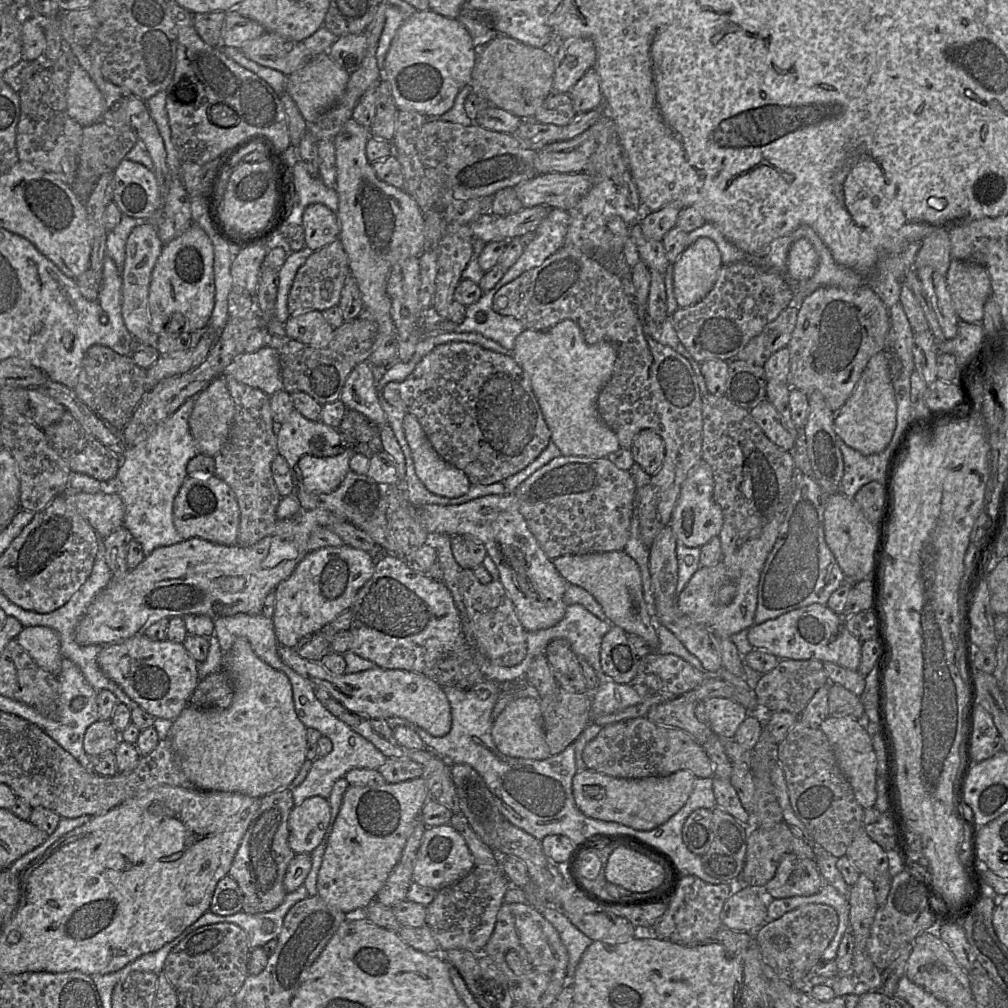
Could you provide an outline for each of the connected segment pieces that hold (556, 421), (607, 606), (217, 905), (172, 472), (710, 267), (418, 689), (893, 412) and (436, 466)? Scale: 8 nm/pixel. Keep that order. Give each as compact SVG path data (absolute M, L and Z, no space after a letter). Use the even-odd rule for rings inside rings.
M566 319L545 331L525 329L515 339L511 354L528 375L551 431L551 441L562 455L605 458L620 448L616 434L602 420L597 409L598 396L609 381L617 359L611 343L587 344L581 328Z
M624 551L564 555L552 560L559 574L569 583L589 592L601 605L613 625L621 627L627 634L642 637L656 650L659 644L655 622L643 597L639 566Z
M227 874L216 885L209 910L217 915L228 916L240 912L242 906L243 893L237 881Z
M195 398L187 399L172 415L159 423L151 434L135 446L127 447L121 457L117 474L107 483L105 489L116 493L125 506L123 525L134 540L140 543L146 556L162 546L170 546L184 540L177 532L173 522L173 501L187 474L187 463L196 456L198 450L189 427L189 417L195 405Z
M708 238L696 239L672 264L673 289L679 308L701 301L713 288L722 258L716 243Z
M279 644L278 654L292 670L312 684L325 688L332 698L355 714L372 719L404 718L434 737L443 737L451 730L451 706L447 696L442 687L424 674L404 669L374 667L357 673L335 675L327 671L320 662L302 658L294 648Z
M881 351L871 357L858 383L845 404L835 413L834 431L836 435L850 448L865 456L882 452L890 443L897 421L897 407L892 378L890 373L890 354Z
M413 414L405 415L403 430L416 475L429 492L446 498L458 498L468 492L468 477L438 455Z

